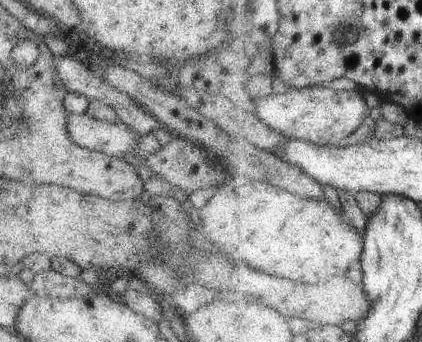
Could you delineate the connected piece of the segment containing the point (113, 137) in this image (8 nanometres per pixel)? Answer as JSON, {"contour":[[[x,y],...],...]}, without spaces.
{"contour":[[[67,112],[65,129],[73,143],[119,159],[125,154],[136,154],[140,142],[140,138],[121,120],[109,123],[89,117],[85,112]]]}

